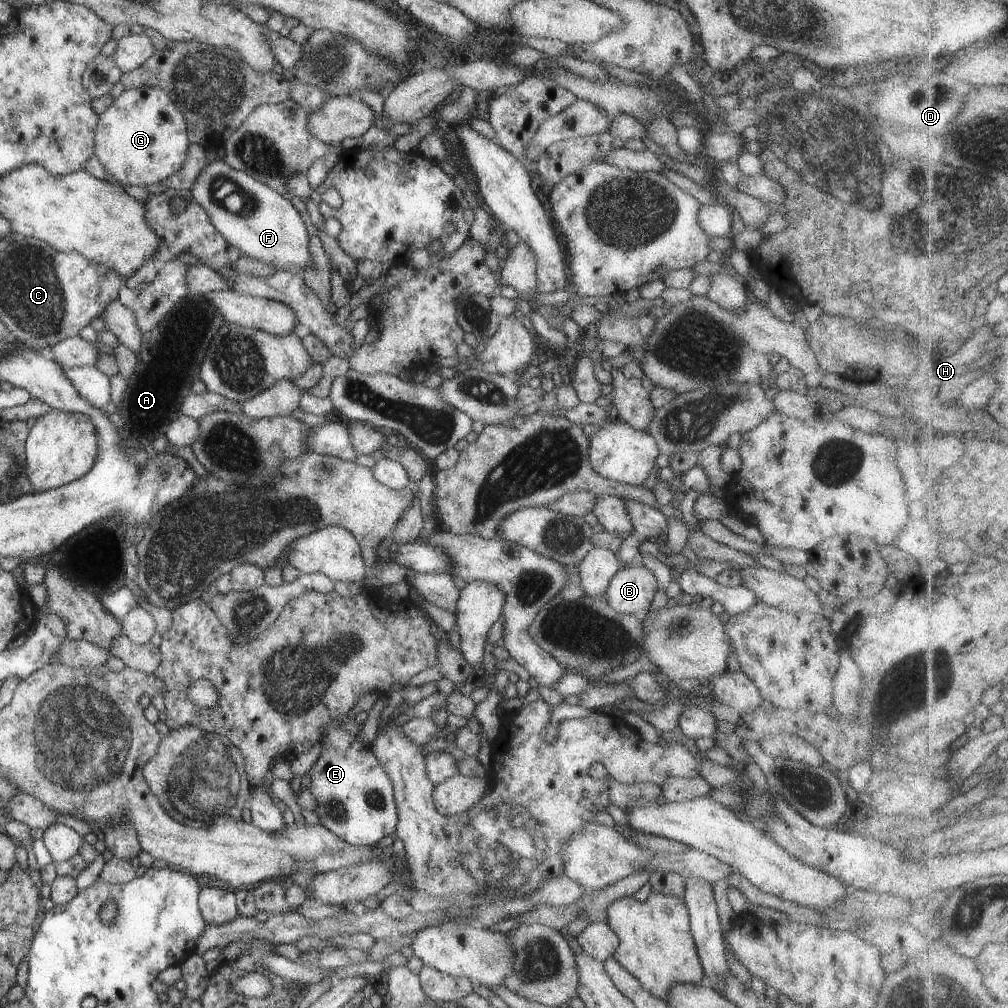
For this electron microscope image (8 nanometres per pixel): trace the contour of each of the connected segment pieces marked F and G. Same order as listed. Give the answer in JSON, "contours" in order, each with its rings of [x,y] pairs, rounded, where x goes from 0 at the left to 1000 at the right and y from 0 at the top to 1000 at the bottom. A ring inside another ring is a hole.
{"contours":[[[[214,157],[197,170],[196,176],[187,189],[189,196],[206,212],[212,227],[227,242],[239,249],[241,254],[248,254],[250,257],[269,263],[273,269],[285,269],[292,273],[301,272],[302,267],[309,260],[309,254],[305,249],[307,236],[297,212],[283,194],[273,190],[264,183],[242,171],[230,168],[221,159]]],[[[142,84],[120,91],[97,115],[92,151],[110,173],[110,181],[145,186],[165,178],[182,163],[187,143],[185,121],[174,101],[163,88]]]]}

